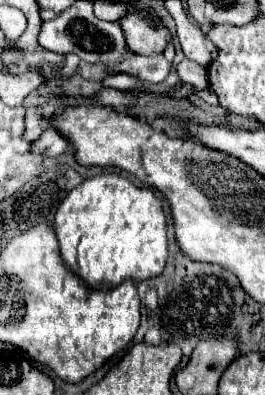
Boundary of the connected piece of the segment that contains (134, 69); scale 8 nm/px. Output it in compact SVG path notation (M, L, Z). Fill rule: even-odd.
M132 54L126 60L122 60L122 64L114 66L114 72L124 72L130 76L136 76L140 80L146 80L150 84L160 84L166 80L168 72L170 72L170 64L166 62L164 56L138 56Z

